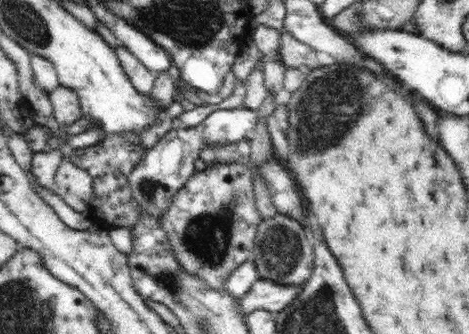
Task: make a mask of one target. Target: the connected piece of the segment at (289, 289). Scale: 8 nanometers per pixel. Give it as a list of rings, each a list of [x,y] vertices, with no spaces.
[[[260,278],[240,299],[240,312],[245,316],[255,310],[279,313],[296,301],[302,289],[303,284],[283,285]]]

